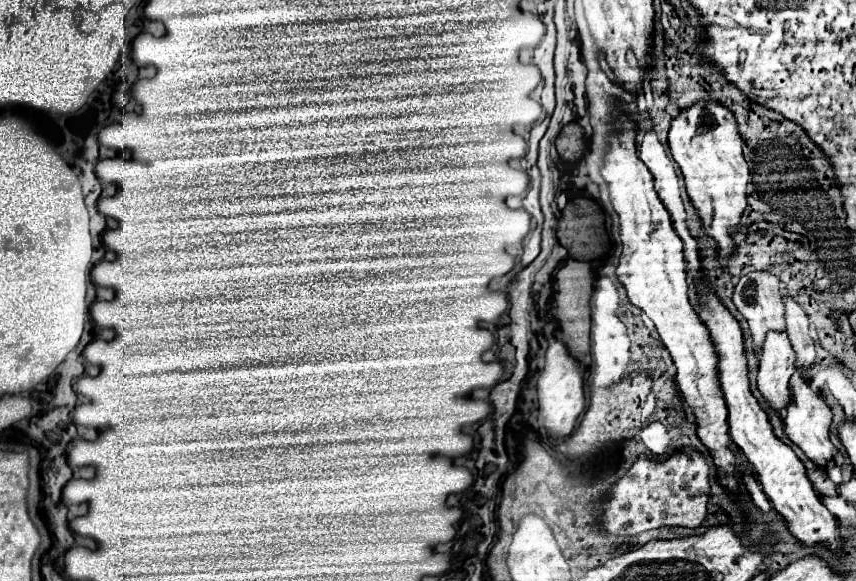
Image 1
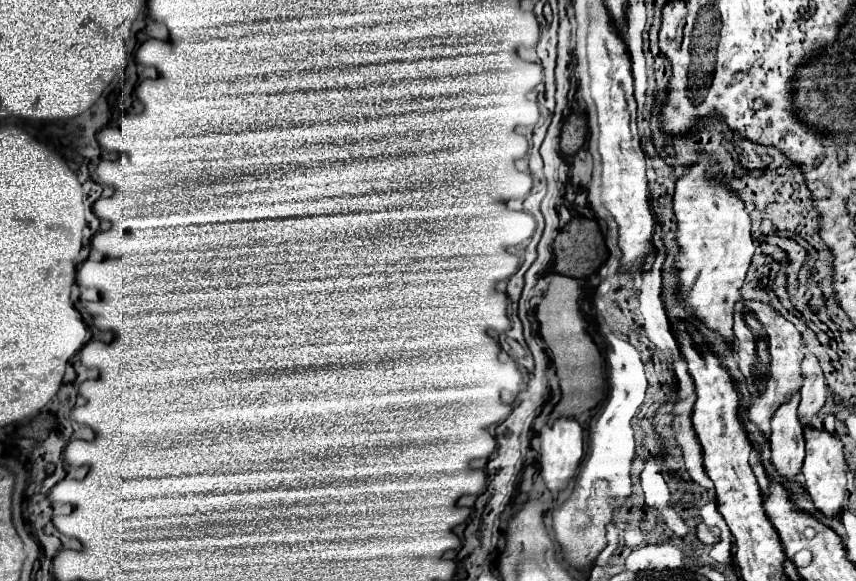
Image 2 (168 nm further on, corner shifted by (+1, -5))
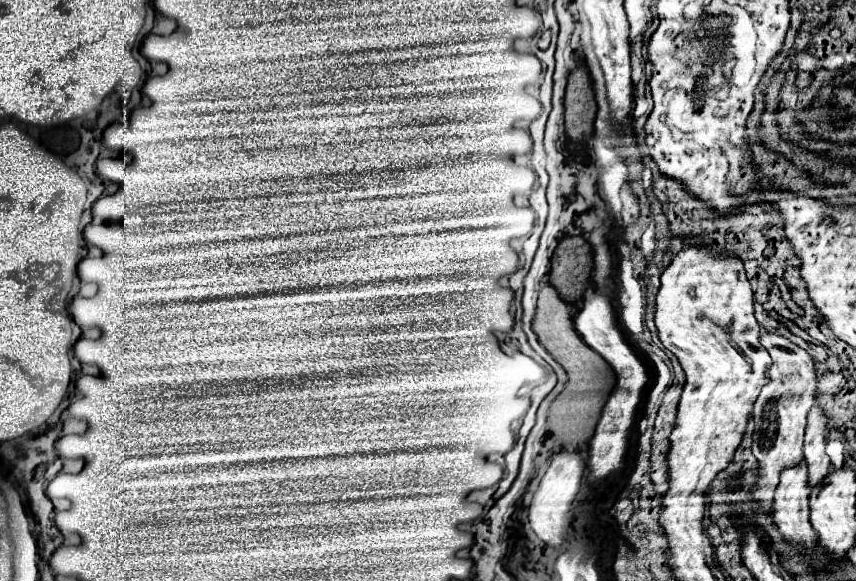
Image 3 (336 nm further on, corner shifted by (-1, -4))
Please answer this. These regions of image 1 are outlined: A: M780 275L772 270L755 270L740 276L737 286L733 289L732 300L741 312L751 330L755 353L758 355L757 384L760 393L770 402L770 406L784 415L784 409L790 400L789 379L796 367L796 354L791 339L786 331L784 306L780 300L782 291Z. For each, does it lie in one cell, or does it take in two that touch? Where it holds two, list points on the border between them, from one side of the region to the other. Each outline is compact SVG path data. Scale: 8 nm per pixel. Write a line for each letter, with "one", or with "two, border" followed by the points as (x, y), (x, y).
A: two, border (785, 330), (771, 329), (763, 337), (758, 354)

